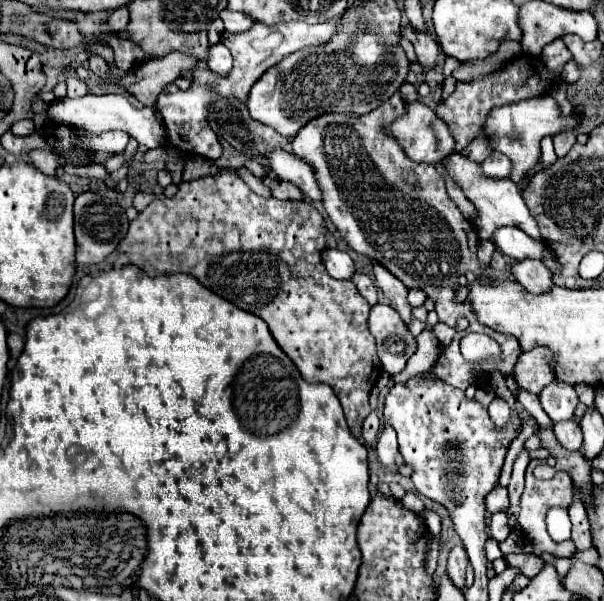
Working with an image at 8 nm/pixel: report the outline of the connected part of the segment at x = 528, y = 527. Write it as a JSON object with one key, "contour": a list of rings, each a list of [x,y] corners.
{"contour":[[[530,460],[528,470],[526,470],[526,488],[524,494],[520,498],[520,516],[518,516],[518,528],[520,534],[524,536],[524,540],[528,544],[532,544],[532,554],[536,554],[538,558],[542,558],[542,554],[550,554],[554,558],[570,558],[574,554],[574,542],[566,540],[566,542],[554,542],[548,536],[546,530],[546,514],[550,508],[568,508],[568,504],[572,504],[572,496],[574,496],[574,488],[572,488],[572,480],[568,474],[556,472],[556,476],[552,480],[538,480],[534,478],[532,470],[540,464],[540,460]]]}

